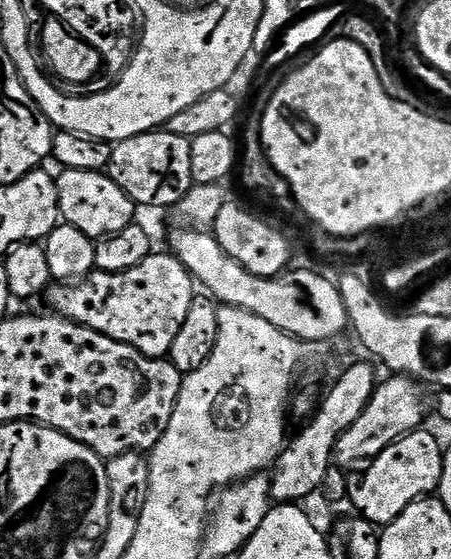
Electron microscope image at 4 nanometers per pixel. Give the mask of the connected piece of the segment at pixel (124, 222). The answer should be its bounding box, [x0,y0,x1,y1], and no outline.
[56,169,138,241]

